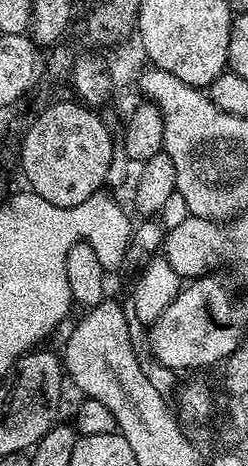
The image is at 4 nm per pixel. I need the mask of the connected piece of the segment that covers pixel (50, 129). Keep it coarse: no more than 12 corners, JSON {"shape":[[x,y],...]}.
{"shape":[[54,102],[22,138],[29,189],[60,208],[107,185],[97,109]]}

